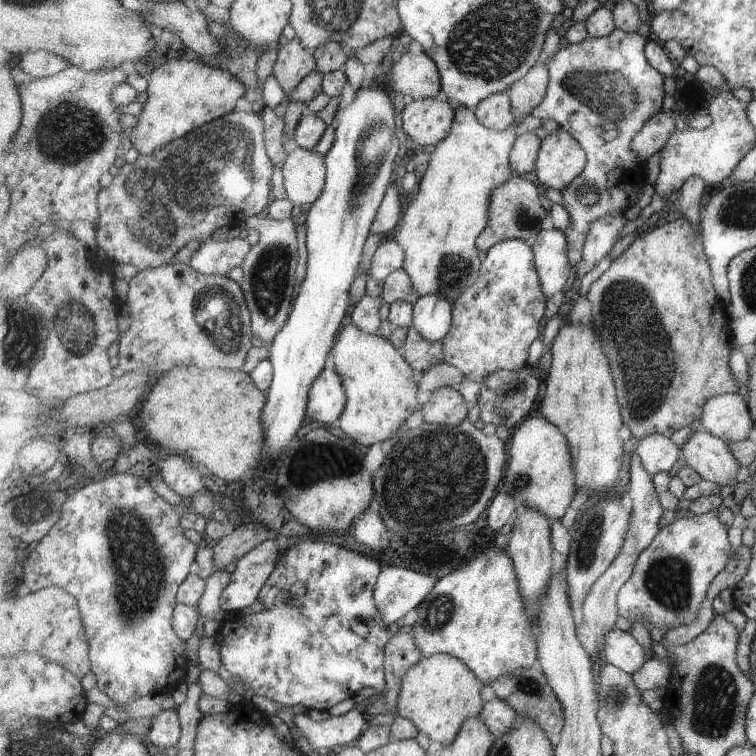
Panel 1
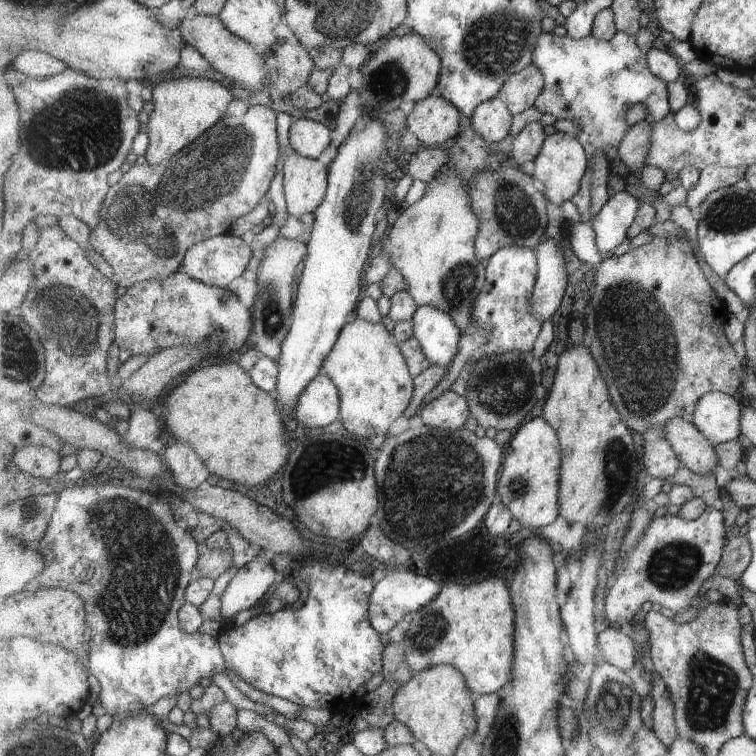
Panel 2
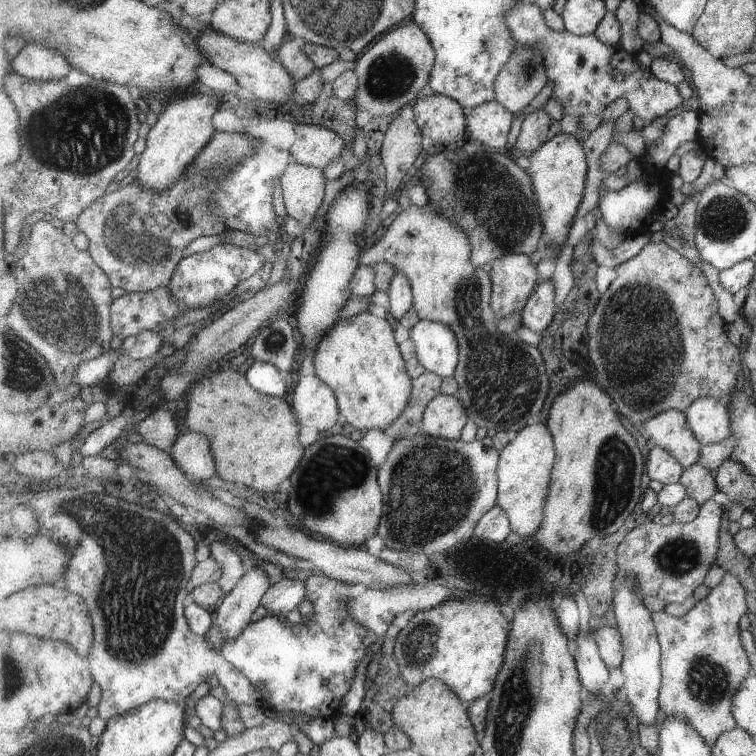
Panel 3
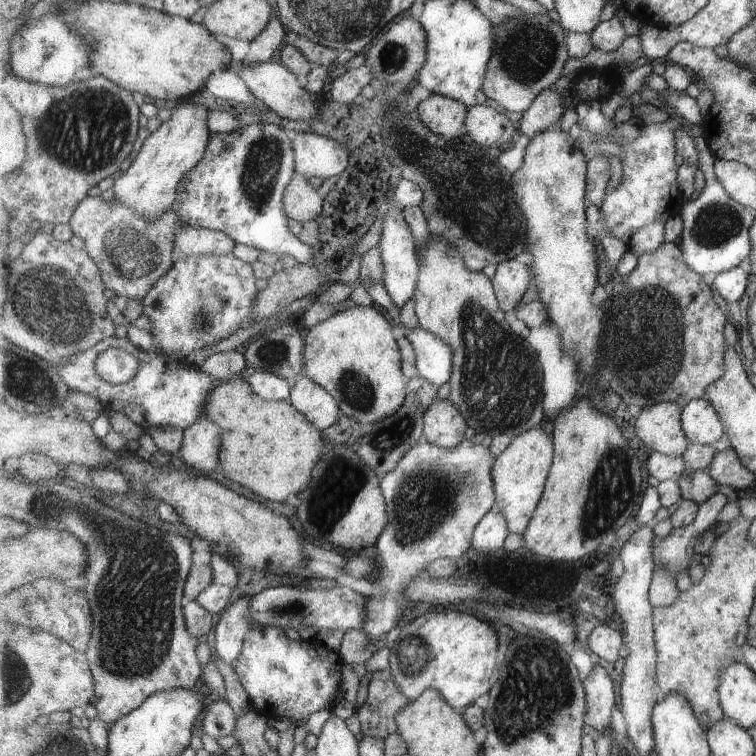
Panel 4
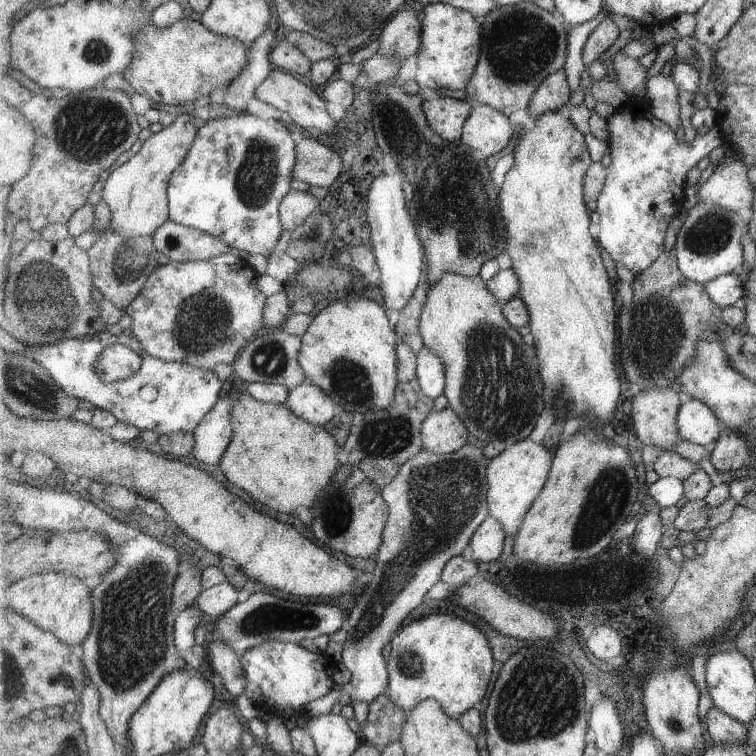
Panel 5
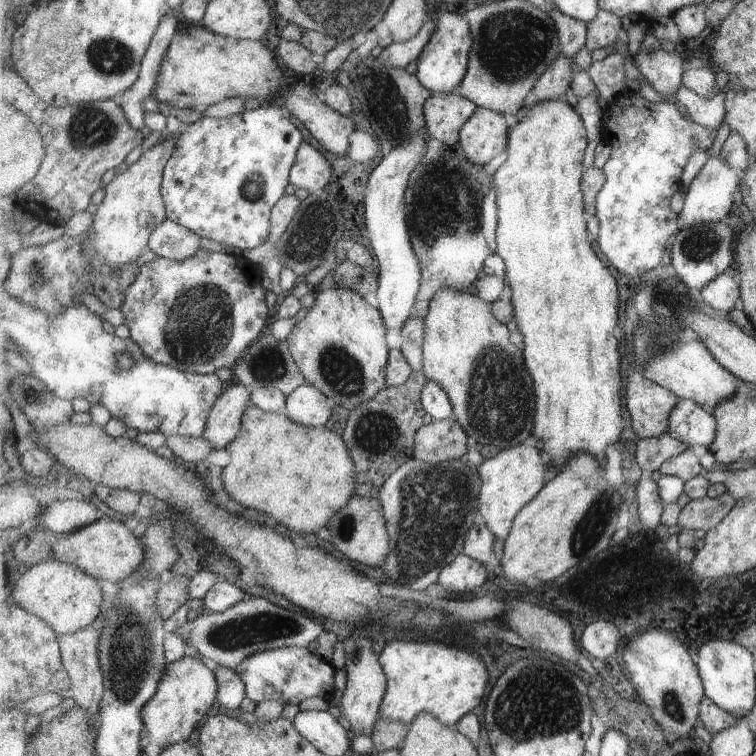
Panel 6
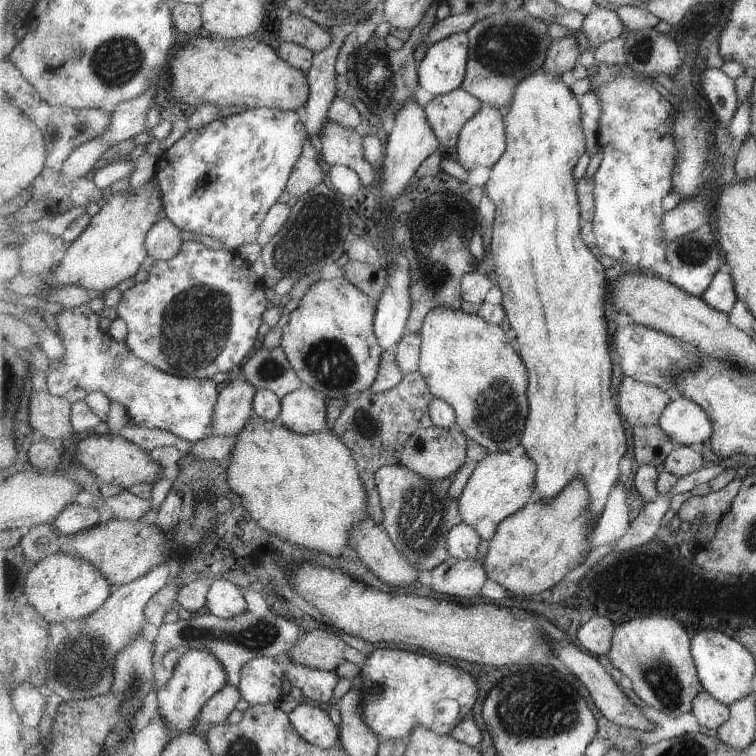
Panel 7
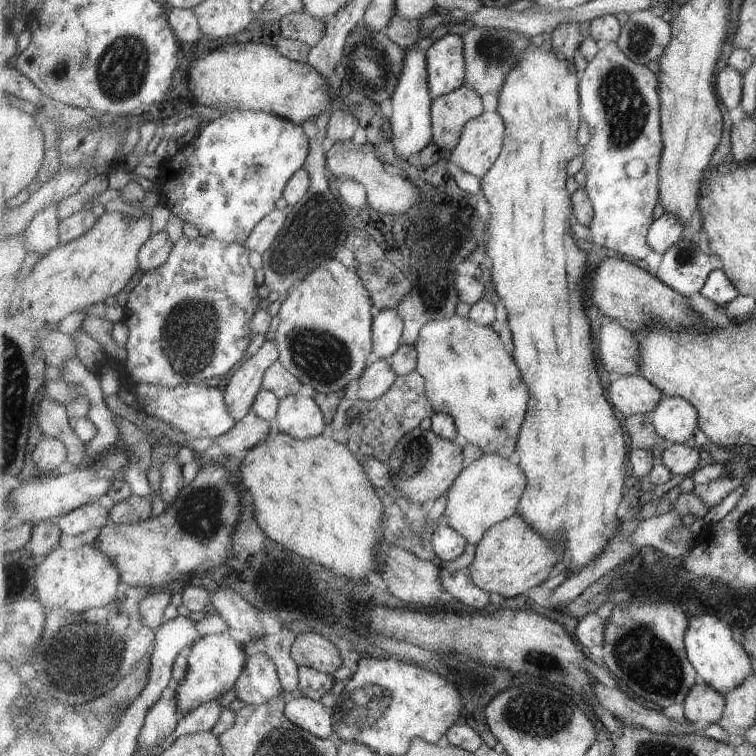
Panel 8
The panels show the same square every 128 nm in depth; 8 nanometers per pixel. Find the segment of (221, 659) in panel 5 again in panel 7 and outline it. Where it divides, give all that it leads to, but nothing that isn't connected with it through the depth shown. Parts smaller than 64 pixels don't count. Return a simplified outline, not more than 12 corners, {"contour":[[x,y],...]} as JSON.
{"contour":[[229,681],[207,701],[196,730],[227,722],[241,698]]}

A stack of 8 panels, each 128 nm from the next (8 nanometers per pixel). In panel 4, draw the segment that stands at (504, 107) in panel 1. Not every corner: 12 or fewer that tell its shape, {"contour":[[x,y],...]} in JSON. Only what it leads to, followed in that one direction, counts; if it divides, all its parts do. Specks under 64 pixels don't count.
{"contour":[[484,104],[468,111],[477,144],[502,150],[518,135],[513,119]]}

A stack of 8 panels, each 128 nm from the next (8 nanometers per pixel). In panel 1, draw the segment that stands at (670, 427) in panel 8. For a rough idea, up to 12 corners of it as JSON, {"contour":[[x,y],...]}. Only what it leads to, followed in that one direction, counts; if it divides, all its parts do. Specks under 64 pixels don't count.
{"contour":[[737,393],[709,398],[703,430],[727,443],[748,440],[755,426]]}

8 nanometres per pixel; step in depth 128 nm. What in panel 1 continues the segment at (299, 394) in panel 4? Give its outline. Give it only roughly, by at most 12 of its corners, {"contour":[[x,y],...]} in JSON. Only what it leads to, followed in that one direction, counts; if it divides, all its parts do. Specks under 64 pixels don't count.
{"contour":[[335,369],[309,392],[308,420],[339,423],[347,394]]}

